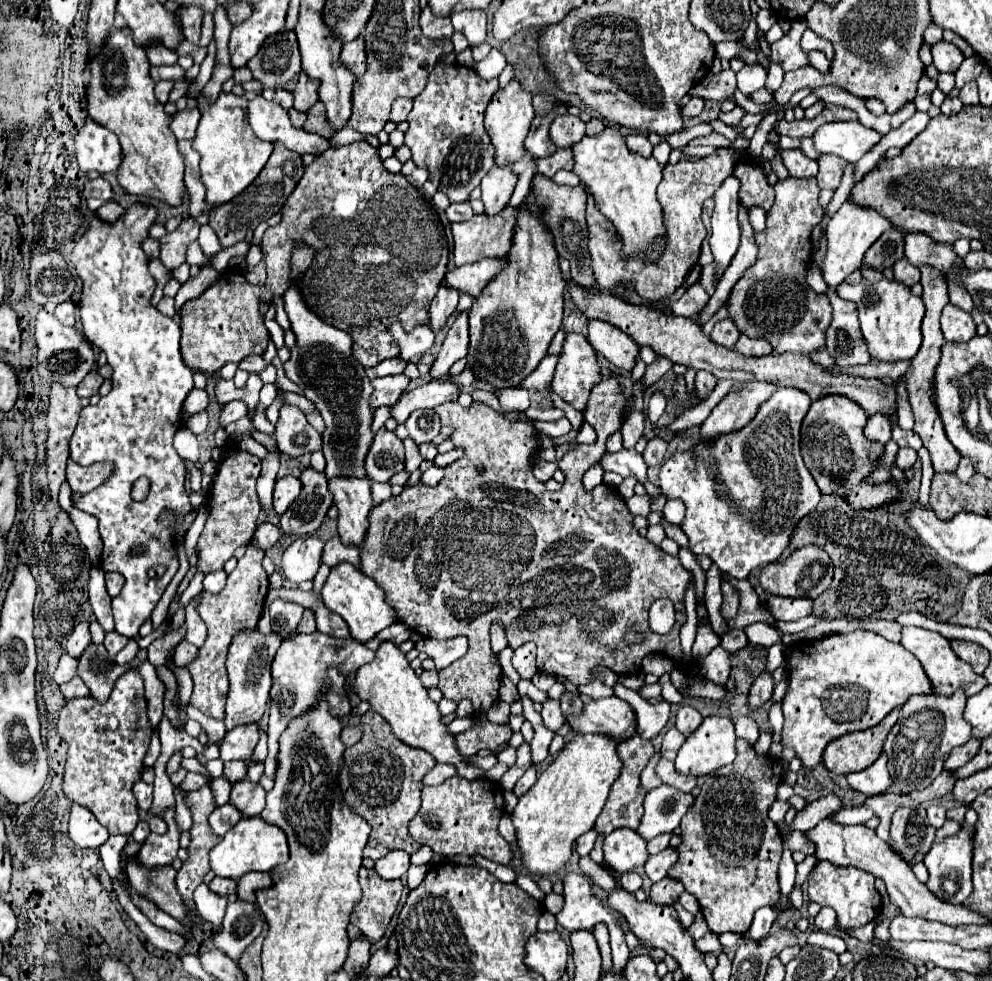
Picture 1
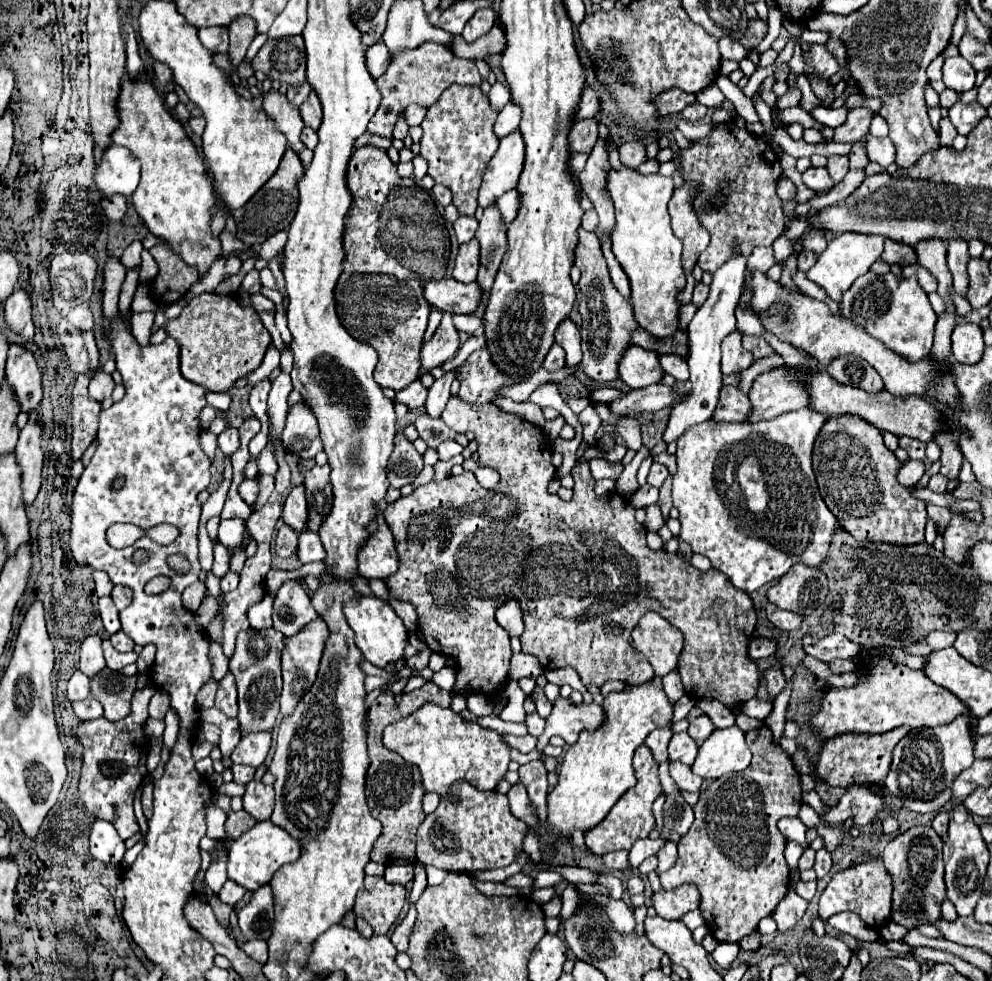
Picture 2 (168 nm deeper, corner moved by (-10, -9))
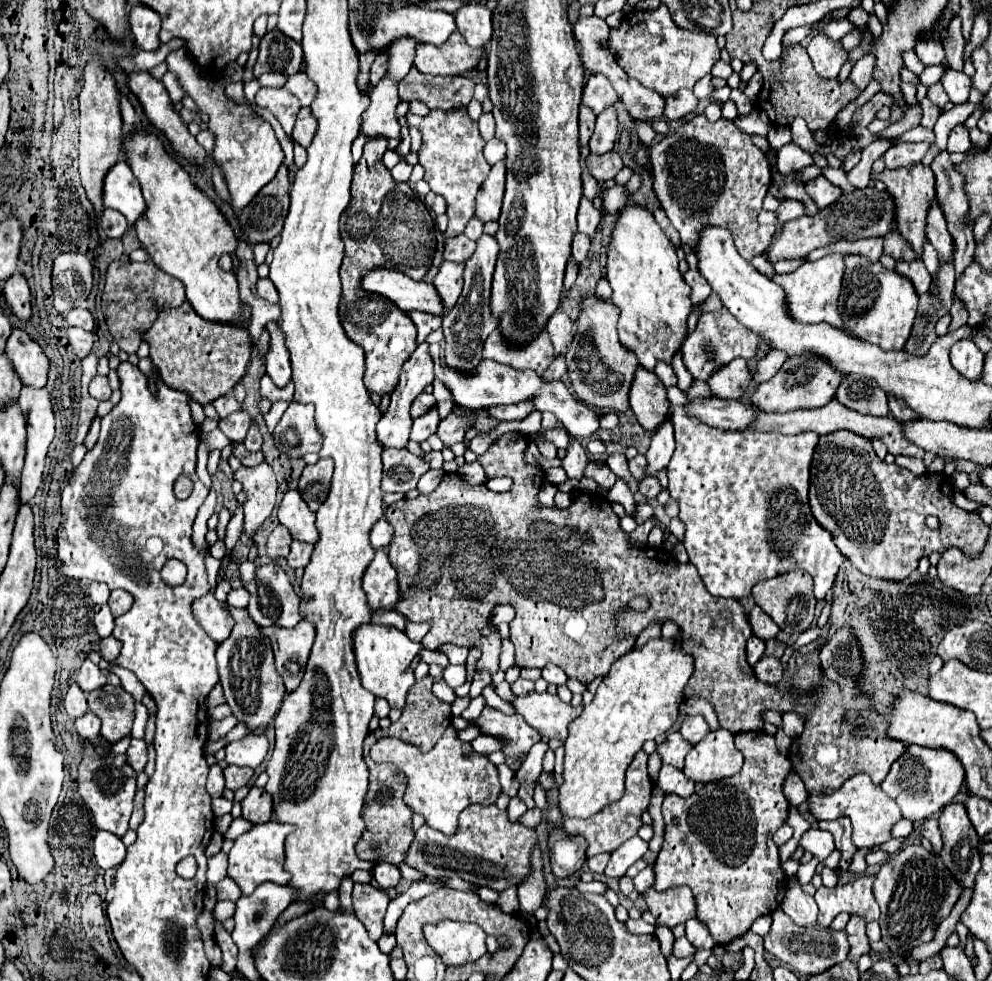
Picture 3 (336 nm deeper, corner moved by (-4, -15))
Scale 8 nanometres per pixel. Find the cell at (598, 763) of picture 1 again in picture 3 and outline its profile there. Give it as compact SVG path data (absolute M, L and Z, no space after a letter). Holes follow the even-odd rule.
M656 637L644 647L632 649L612 663L612 669L594 693L592 703L584 705L582 713L570 723L570 733L564 741L564 783L558 789L560 809L564 815L586 819L624 795L622 775L626 773L628 763L642 749L644 741L656 739L660 733L666 733L674 725L678 707L684 699L684 685L688 683L692 671L694 659L684 651L682 641L672 641L666 637Z

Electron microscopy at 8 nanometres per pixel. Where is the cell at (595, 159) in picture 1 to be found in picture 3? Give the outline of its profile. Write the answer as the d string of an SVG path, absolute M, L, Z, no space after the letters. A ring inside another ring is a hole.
M630 205L620 211L616 227L612 231L612 243L608 249L608 283L612 287L612 303L620 309L620 319L618 319L618 335L620 343L630 349L642 367L654 371L658 361L672 363L672 357L680 351L680 345L684 337L688 335L688 315L692 313L692 301L690 301L690 287L686 285L682 273L678 271L678 257L676 249L670 243L670 239L662 233L660 225L652 217L650 211Z

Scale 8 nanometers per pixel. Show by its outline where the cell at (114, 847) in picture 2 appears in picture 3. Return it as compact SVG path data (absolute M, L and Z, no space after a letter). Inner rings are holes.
M98 831L94 839L94 859L102 869L118 867L126 857L126 847L114 833Z

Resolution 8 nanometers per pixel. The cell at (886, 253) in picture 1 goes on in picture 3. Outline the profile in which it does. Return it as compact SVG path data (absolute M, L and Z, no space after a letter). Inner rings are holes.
M898 229L890 231L890 235L884 237L884 253L892 255L896 261L904 259L904 261L912 261L916 255L914 255L914 249L910 247L910 243L906 243L902 239L902 235L898 235Z

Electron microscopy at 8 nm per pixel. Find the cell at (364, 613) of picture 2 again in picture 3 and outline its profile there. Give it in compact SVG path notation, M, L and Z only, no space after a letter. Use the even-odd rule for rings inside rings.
M374 623L358 627L354 635L354 651L364 689L376 697L386 699L392 709L404 709L406 693L414 683L414 669L410 667L410 663L416 657L416 653L420 653L420 649L422 649L420 643L410 641L406 633L394 627L382 627Z

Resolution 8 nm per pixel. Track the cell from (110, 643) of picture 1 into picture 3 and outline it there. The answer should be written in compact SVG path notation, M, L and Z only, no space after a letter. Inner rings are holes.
M104 637L104 639L100 641L100 655L102 655L102 659L104 659L104 661L116 659L118 653L120 653L120 647L122 647L122 643L118 643L118 639L114 639L114 637Z

